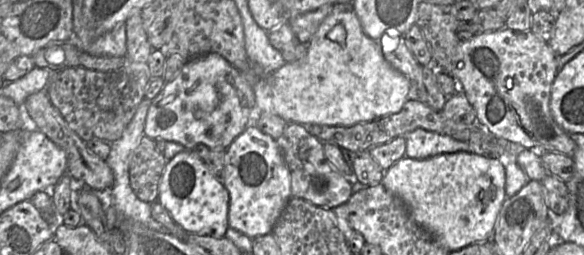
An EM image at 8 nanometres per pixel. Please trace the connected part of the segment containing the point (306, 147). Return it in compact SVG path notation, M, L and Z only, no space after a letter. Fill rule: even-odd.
M288 123L283 134L276 139L291 174L291 193L312 204L334 209L346 204L352 193L352 184L336 171L324 152L324 143L312 135L308 128L298 123Z

